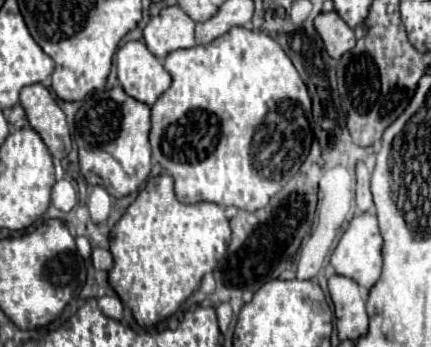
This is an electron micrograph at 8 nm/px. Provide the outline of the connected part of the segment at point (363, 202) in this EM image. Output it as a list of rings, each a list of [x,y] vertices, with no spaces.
[[[363,162],[357,166],[357,210],[359,212],[369,212],[373,208],[371,192],[369,192],[369,172]]]

